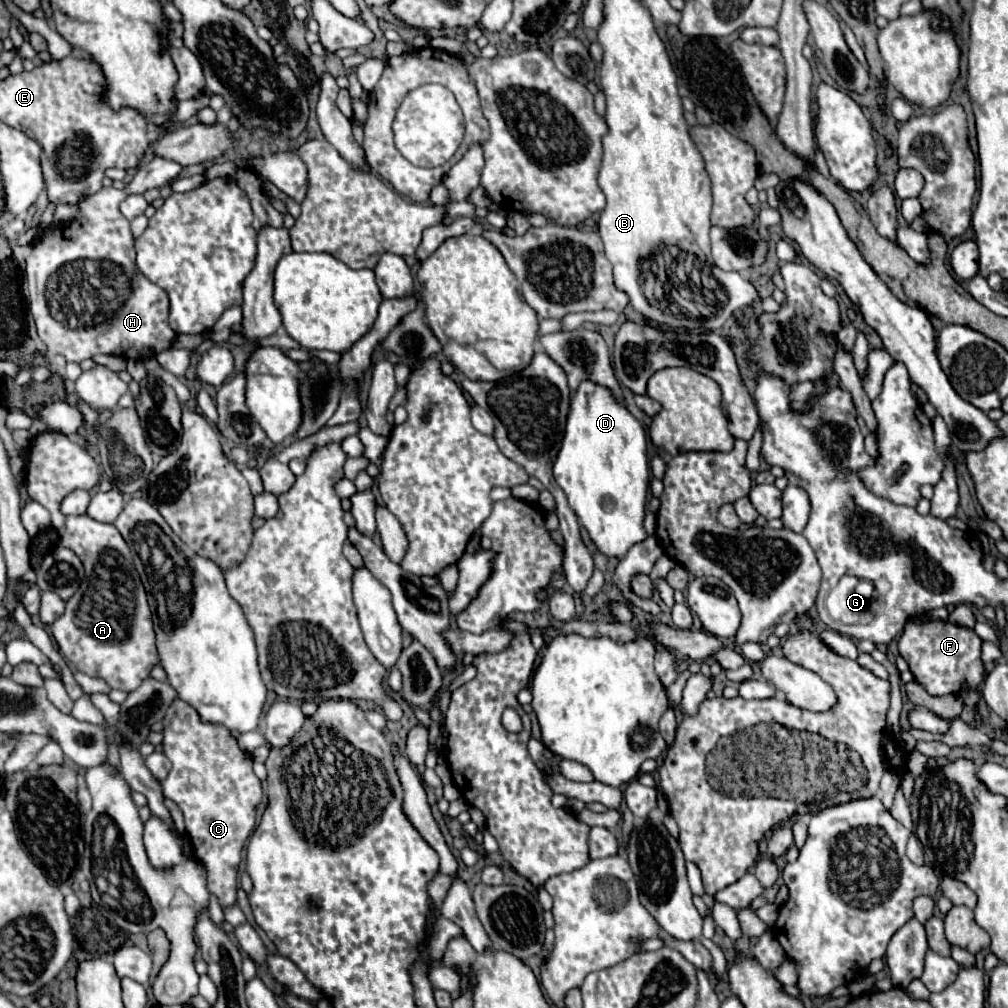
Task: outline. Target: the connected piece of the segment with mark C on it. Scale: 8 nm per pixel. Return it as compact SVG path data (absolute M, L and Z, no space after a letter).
M175 699L167 711L163 751L173 767L167 779L159 781L161 791L183 811L195 857L207 871L209 893L217 897L223 909L231 907L237 899L241 849L255 827L255 807L263 797L261 781L253 773L253 759L239 749L227 727L201 721L197 711L181 699Z

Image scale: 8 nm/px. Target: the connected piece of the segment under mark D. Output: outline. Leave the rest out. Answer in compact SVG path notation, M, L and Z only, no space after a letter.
M581 381L571 395L565 437L553 465L553 477L601 553L621 559L629 547L647 539L643 529L649 488L645 429L607 387Z

